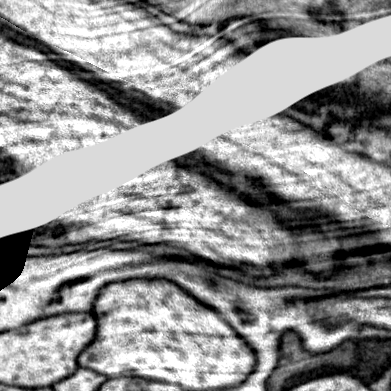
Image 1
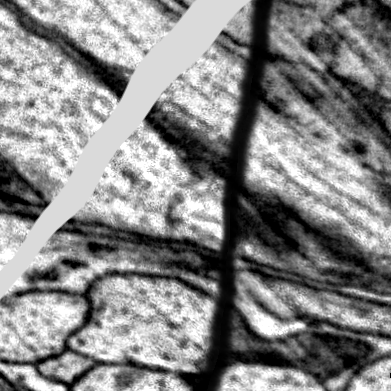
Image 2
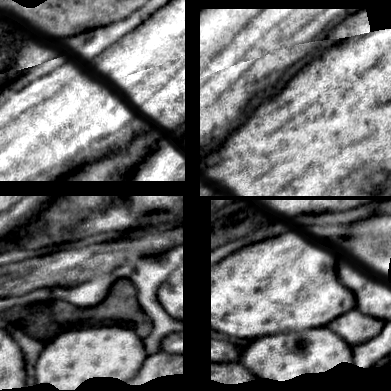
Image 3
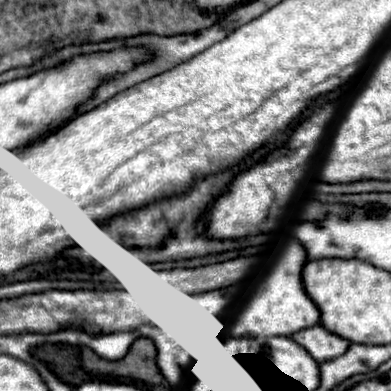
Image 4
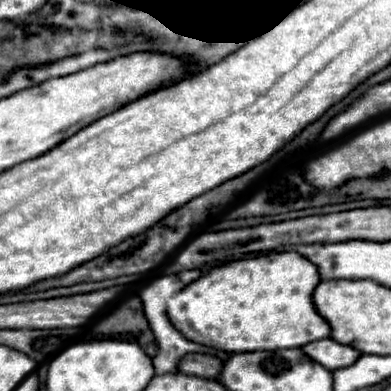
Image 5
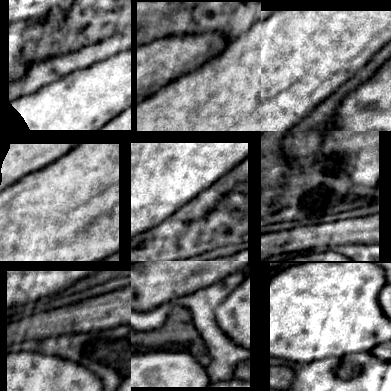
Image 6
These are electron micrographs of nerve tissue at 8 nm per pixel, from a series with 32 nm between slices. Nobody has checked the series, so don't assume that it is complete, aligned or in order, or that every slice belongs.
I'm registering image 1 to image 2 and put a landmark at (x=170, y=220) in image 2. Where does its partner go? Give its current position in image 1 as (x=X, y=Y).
(x=164, y=224)

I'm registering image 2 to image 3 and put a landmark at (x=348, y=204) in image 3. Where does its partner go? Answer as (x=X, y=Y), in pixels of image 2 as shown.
(x=32, y=196)

